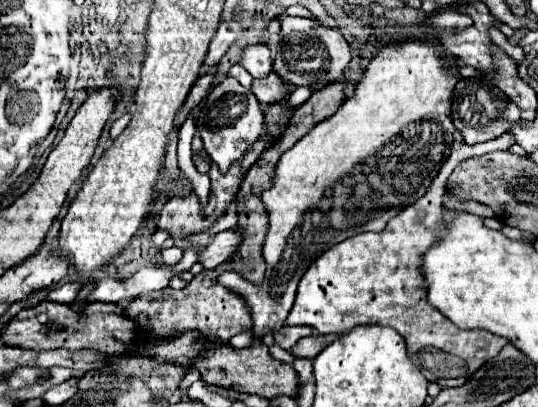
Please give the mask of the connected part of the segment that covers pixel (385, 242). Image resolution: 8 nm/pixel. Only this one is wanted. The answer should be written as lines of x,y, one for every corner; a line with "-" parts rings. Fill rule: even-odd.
510,133
474,146
463,143
460,149
452,151
450,159
442,165
428,193
411,204
412,207
402,209
402,213
390,219
384,231
358,233
322,253
300,279
296,301
286,317
286,325
310,325
320,335
348,333
356,325
392,327
404,337
412,363
426,375
430,383
438,383
440,387
460,387
464,381
468,381
468,377
472,377
472,373
476,373
476,369
488,359
496,357
496,353
500,353
508,341
488,331
458,329
448,317
434,309
426,299
428,285
424,285
420,261
428,247
436,245
436,241
444,237
446,223
442,219
442,197
446,193
446,179
452,169
460,161
494,149
508,149
514,143
516,139
-
396,289
400,291
400,303
394,299
-
478,339
484,339
488,345
480,347
-
452,355
466,363
466,375
452,375

